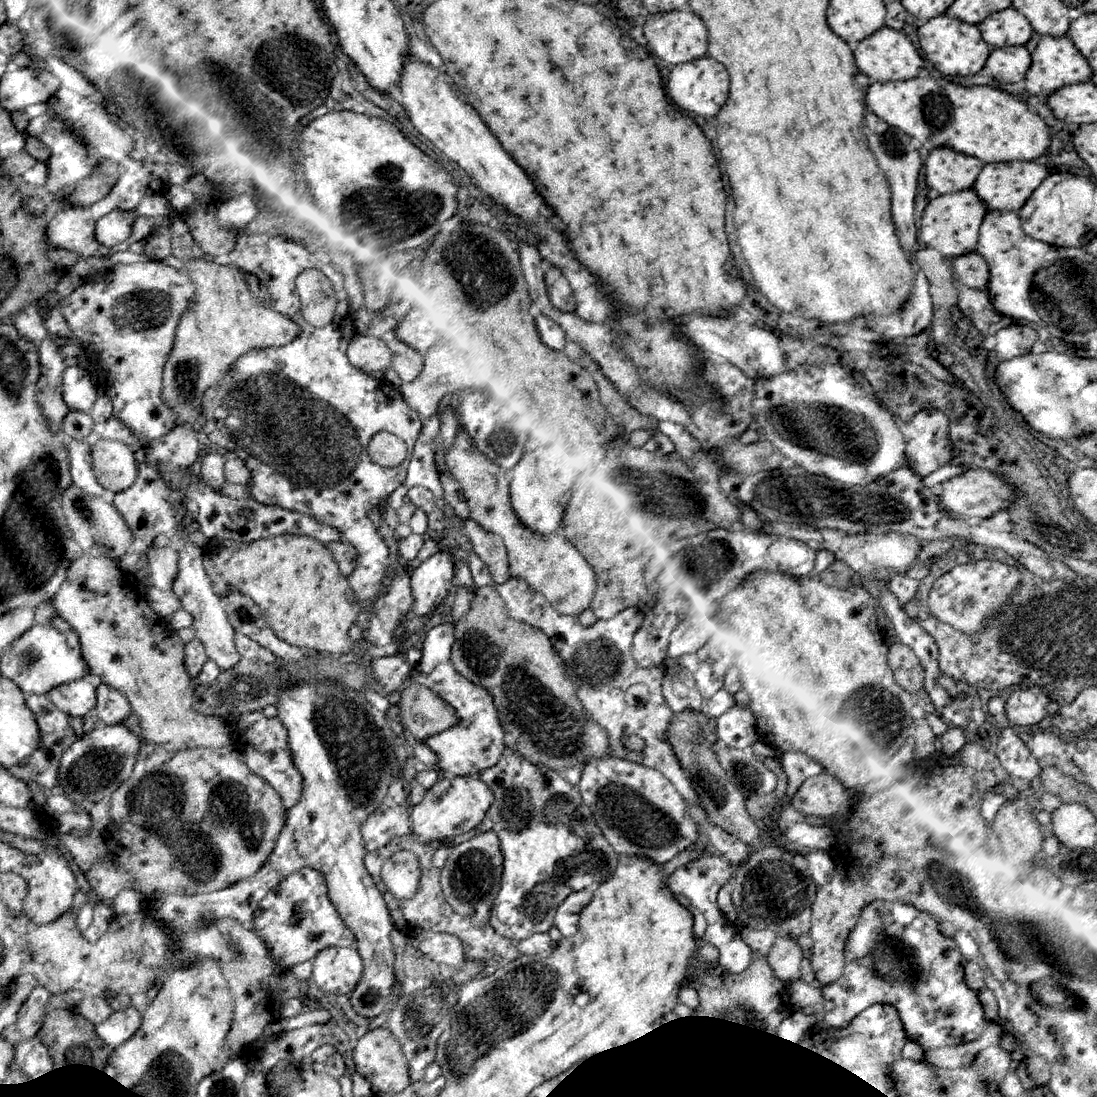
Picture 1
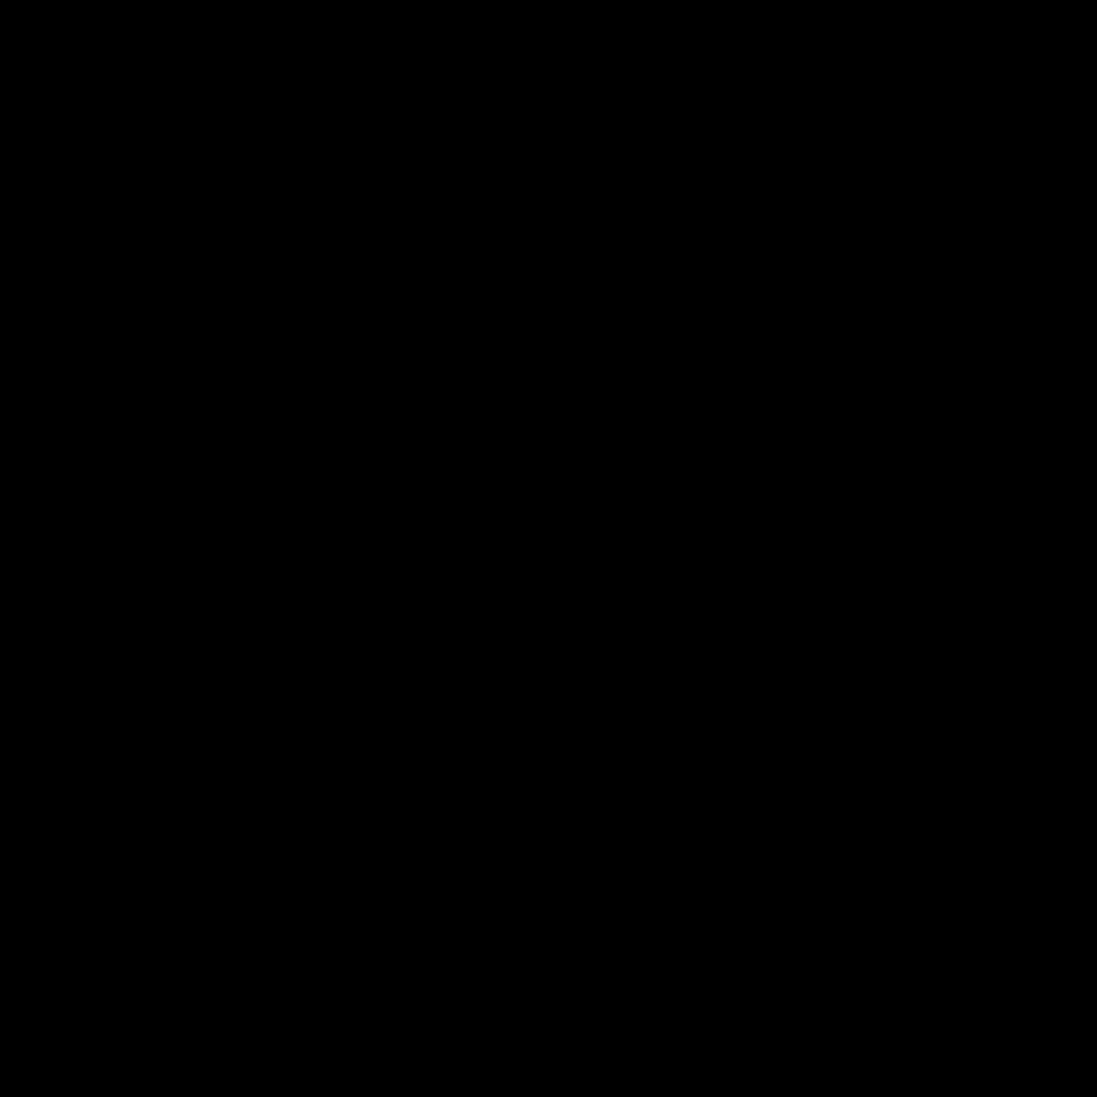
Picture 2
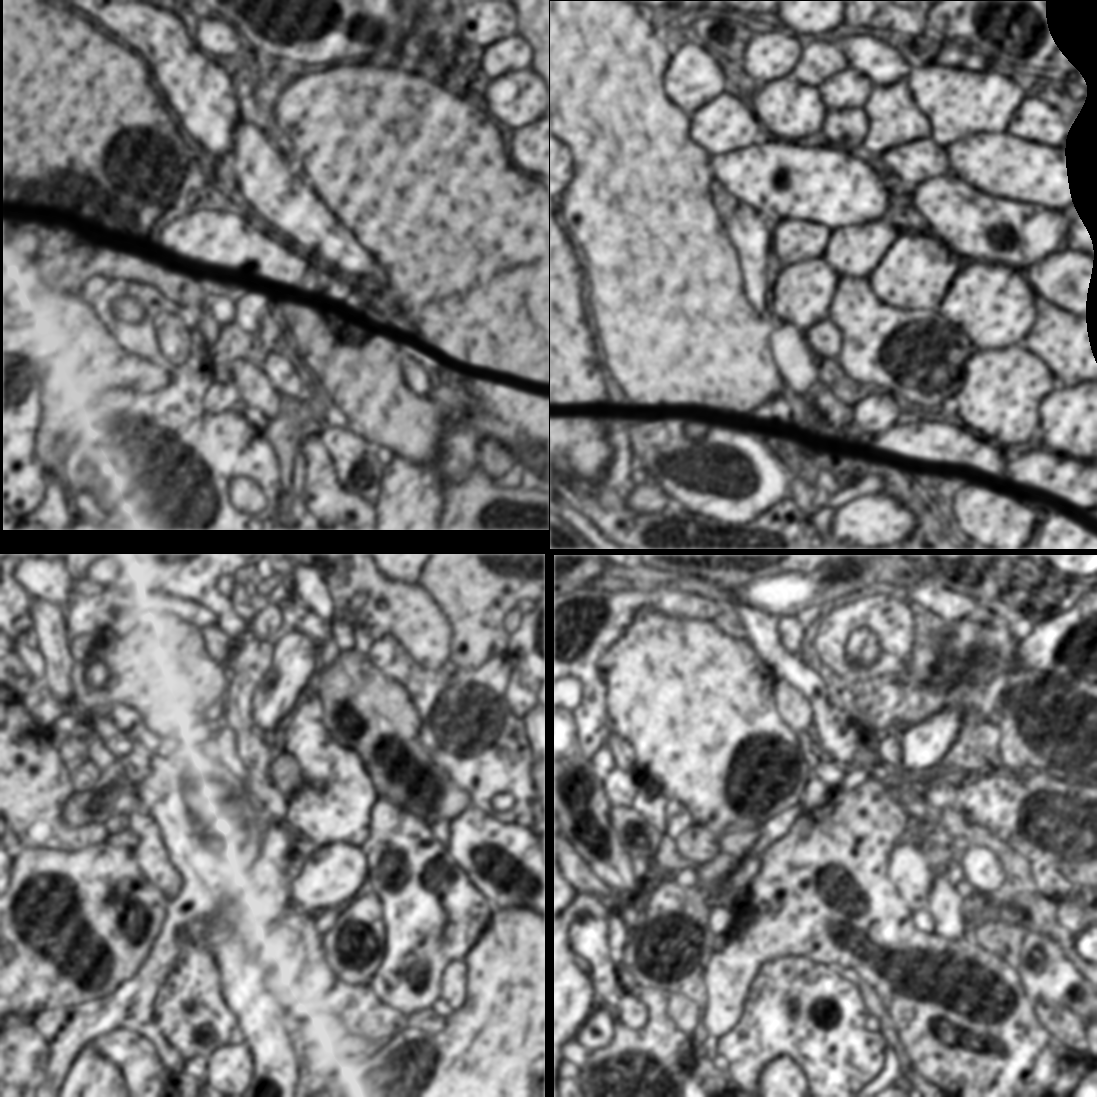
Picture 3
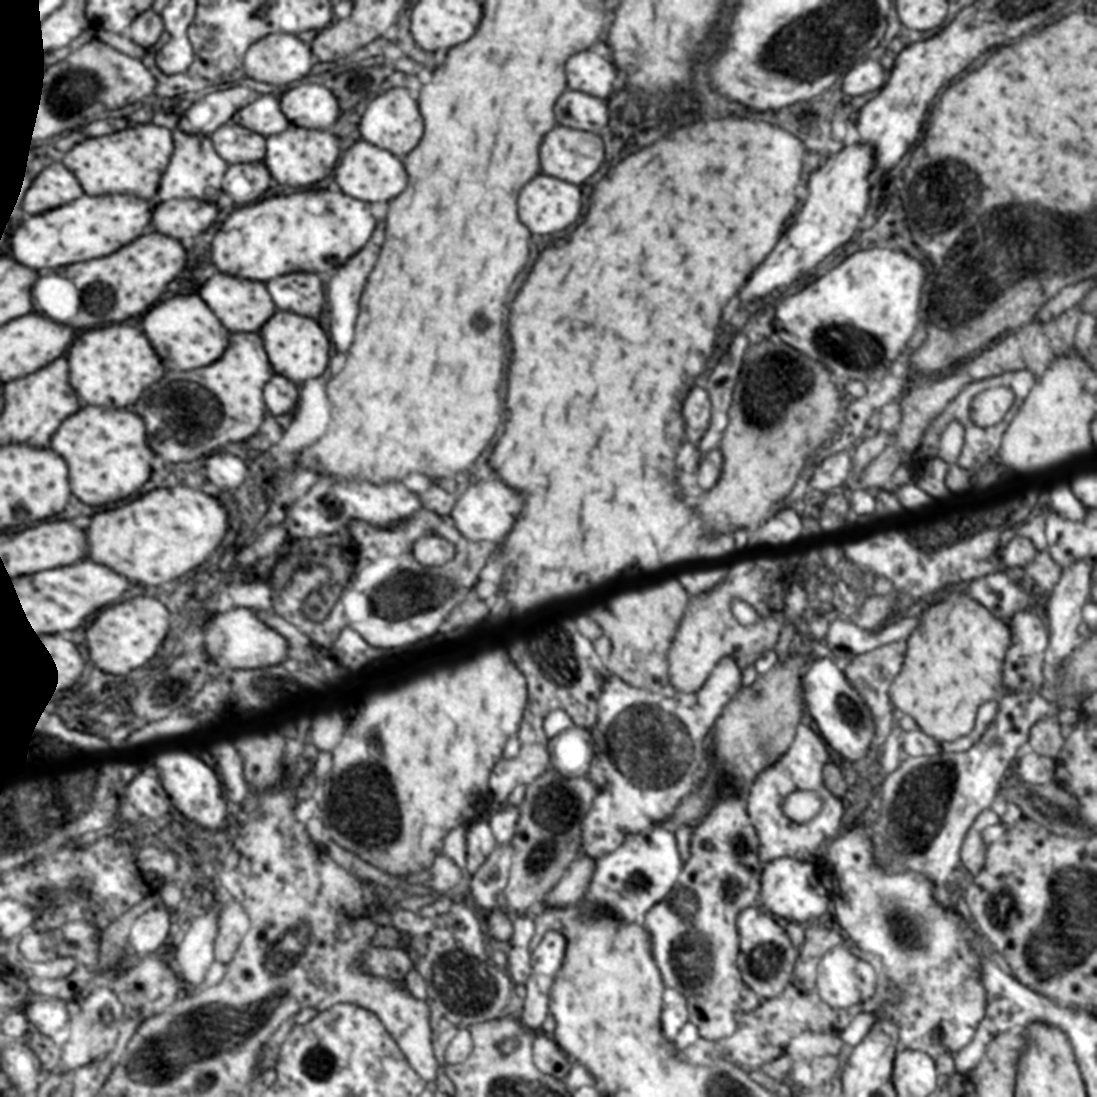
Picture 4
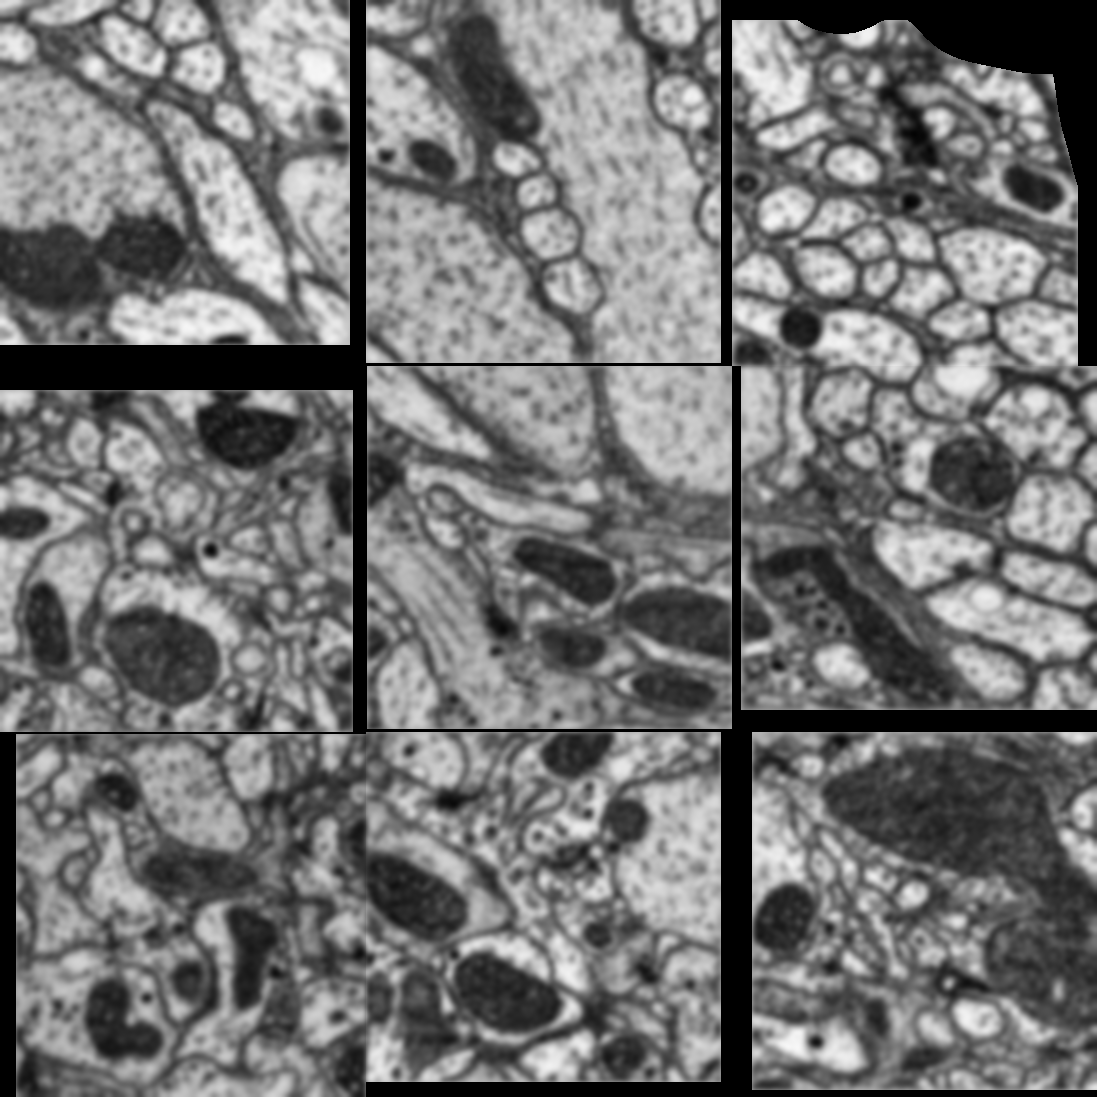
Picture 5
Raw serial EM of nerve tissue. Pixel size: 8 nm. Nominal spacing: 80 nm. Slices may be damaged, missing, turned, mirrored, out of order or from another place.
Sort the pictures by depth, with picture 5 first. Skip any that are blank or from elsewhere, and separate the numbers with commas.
5, 1, 3, 4

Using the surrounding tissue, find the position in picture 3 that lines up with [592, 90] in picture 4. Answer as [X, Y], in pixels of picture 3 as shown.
[493, 33]

